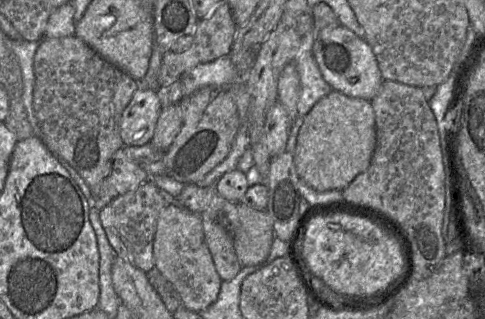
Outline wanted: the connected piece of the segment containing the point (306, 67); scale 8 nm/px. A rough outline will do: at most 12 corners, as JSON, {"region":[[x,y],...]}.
{"region":[[314,31],[301,36],[294,58],[301,83],[298,115],[333,89],[313,55]]}

